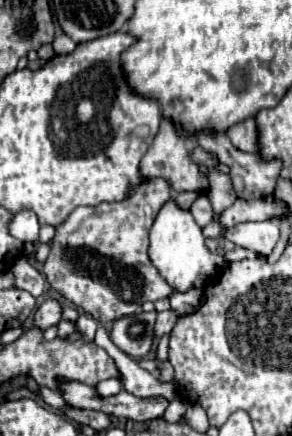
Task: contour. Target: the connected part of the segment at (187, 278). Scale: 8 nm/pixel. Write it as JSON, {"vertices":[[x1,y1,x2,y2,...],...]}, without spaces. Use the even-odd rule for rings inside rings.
{"vertices":[[168,200,162,210,158,212,154,226,150,230,150,248,148,256,160,276,176,290,176,292,188,292,194,288,194,282,200,276,210,276,218,274,218,270,226,268,226,260,222,256,212,254,204,246,204,234,202,228,194,222,192,214,188,210,178,208,172,200]]}

